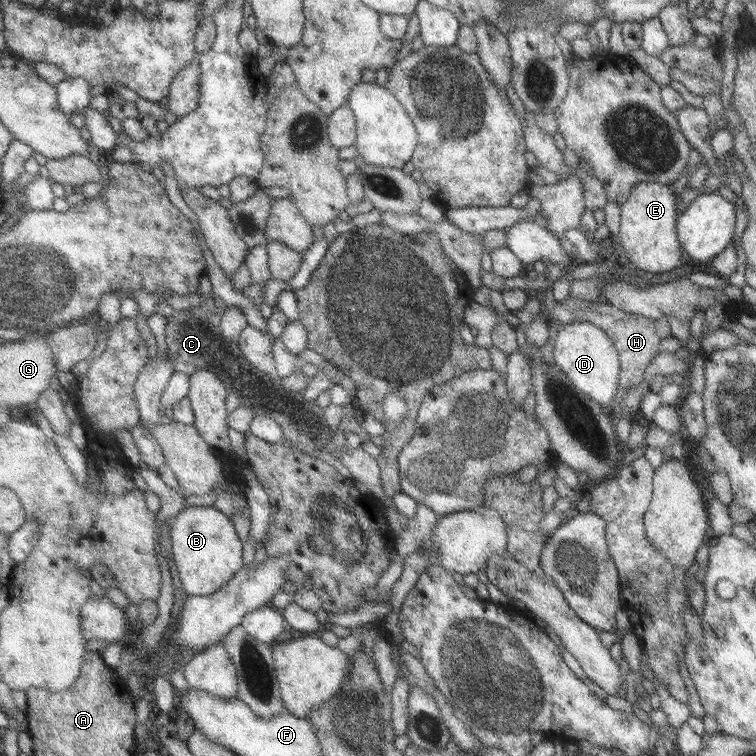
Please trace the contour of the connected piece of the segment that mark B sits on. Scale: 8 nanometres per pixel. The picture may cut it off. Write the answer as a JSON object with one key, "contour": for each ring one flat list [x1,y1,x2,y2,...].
{"contour":[[187,506,173,518,170,538,178,578,188,596,209,596,243,568,243,540,235,524,214,506]]}

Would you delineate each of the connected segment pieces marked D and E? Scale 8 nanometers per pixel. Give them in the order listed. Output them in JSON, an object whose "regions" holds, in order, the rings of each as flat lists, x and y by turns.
{"regions":[[[573,322,557,328,553,342,555,371,563,373,580,394,607,409,618,390,619,363,615,347,598,327,587,322]],[[639,182,632,186,627,198,619,205,619,246,629,263,647,276,669,272,681,265,681,250,675,234,678,197,667,185]]]}

